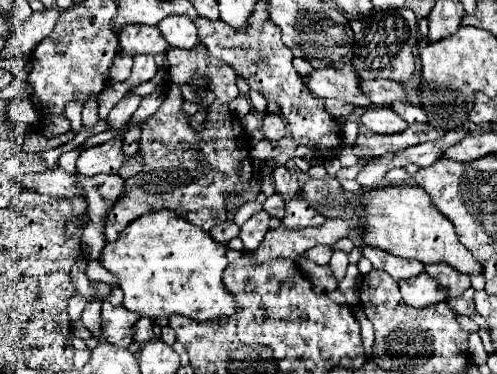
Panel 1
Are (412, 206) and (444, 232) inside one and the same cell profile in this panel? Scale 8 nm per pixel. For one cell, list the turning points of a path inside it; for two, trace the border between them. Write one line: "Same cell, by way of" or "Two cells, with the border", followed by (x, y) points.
Same cell, by way of (427, 220)

